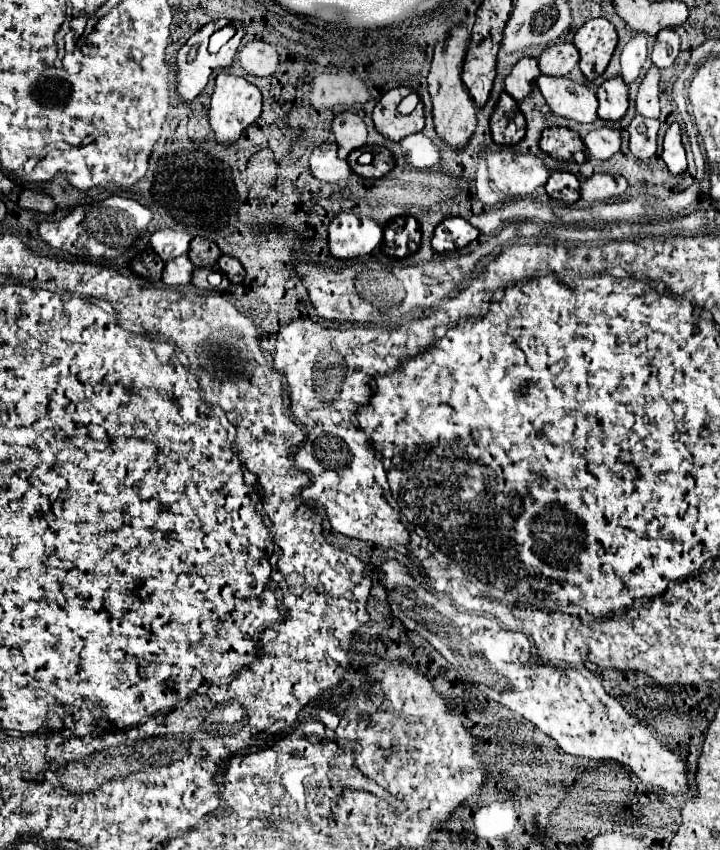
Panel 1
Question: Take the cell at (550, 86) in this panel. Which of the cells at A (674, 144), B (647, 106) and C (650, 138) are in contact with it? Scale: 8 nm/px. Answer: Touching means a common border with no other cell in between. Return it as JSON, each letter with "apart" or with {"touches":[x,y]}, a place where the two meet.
{"A":"apart","B":"apart","C":"apart"}

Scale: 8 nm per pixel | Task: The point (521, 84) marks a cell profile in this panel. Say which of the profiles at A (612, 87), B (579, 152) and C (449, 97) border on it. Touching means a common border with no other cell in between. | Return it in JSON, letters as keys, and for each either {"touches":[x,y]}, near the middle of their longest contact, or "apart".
{"A":"apart","B":"apart","C":"apart"}

